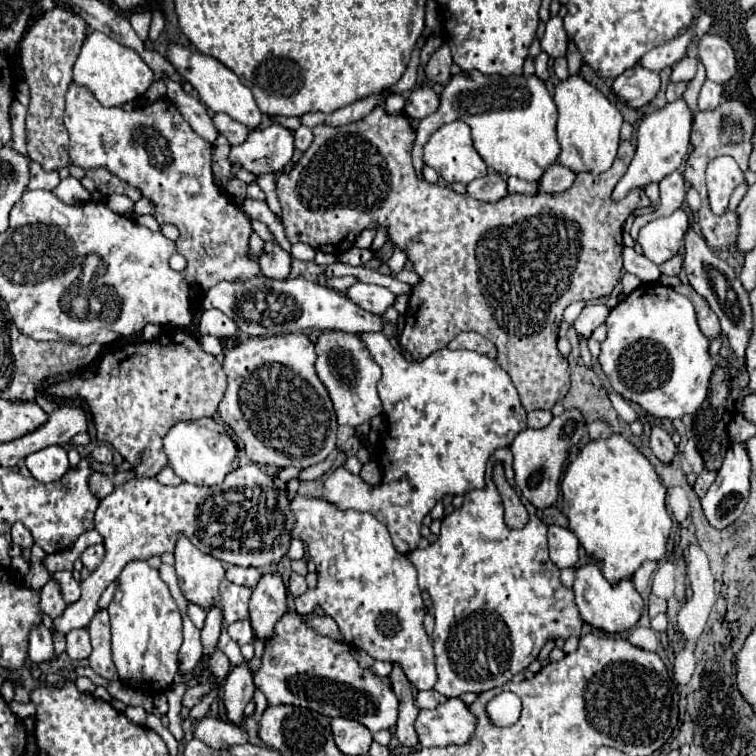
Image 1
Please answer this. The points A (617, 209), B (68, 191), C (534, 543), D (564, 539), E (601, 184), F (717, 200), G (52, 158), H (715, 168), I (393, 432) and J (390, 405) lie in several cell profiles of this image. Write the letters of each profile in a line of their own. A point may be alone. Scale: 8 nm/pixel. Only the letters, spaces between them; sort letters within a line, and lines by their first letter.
A E
B
C
D
F H
G
I J

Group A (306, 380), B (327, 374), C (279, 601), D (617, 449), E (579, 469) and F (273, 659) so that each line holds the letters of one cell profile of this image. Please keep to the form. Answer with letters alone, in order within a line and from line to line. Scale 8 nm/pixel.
A
B
C
D E
F

